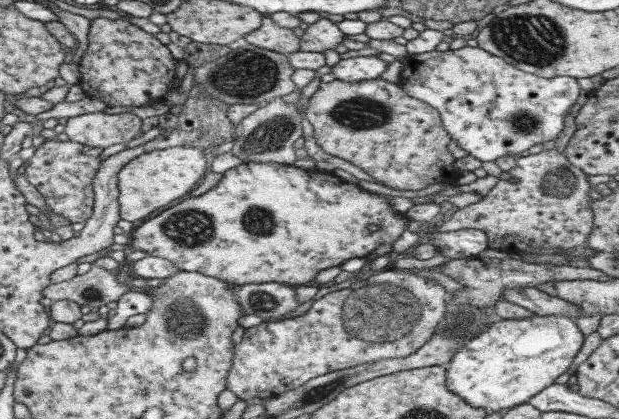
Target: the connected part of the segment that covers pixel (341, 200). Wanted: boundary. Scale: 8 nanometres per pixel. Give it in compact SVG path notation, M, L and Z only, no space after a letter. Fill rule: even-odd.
M246 162L229 171L226 171L221 180L210 191L190 198L187 196L178 205L159 213L157 217L145 221L132 232L132 238L127 241L129 250L141 250L149 256L161 257L171 261L180 271L199 272L227 282L230 285L245 285L245 283L282 283L290 286L310 285L315 283L316 275L331 267L341 266L353 258L365 258L373 253L380 245L395 244L395 241L408 229L410 219L405 214L393 209L387 195L374 194L361 189L357 184L346 183L343 178L338 178L333 173L302 169L293 166L293 163L280 164L273 162ZM370 225L379 227L378 231L368 229Z

